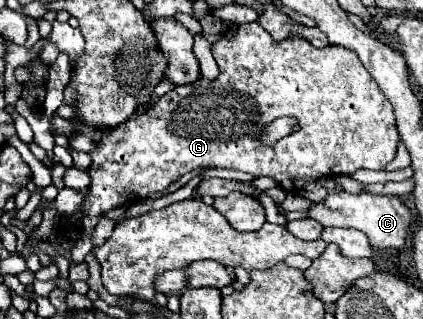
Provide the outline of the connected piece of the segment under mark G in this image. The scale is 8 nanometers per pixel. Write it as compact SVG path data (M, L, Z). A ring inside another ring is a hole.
M241 24L235 32L235 38L221 38L217 44L213 44L213 56L219 64L219 76L217 80L209 82L205 78L199 78L195 84L189 86L177 86L175 90L171 90L169 94L165 94L163 98L159 98L155 102L153 108L145 110L145 112L137 112L135 116L131 116L127 122L119 124L113 130L105 130L103 138L99 142L99 148L95 152L91 152L93 164L89 168L89 176L91 176L91 186L87 190L87 200L85 200L85 216L101 216L121 204L125 204L129 198L147 198L147 194L151 192L161 192L165 190L171 182L179 180L183 174L197 170L197 168L233 168L233 170L241 170L241 172L251 172L255 176L269 176L273 178L281 188L285 188L287 192L297 192L303 190L309 182L319 180L321 176L339 176L339 174L353 174L359 168L369 168L369 170L383 170L385 164L389 164L395 158L395 150L399 144L399 132L397 132L397 124L395 124L395 116L393 116L393 108L387 102L387 98L379 92L375 80L371 78L371 74L363 68L363 64L359 64L359 58L355 56L355 52L343 48L343 46L327 46L327 48L315 48L313 44L309 44L305 38L295 38L295 40L283 40L279 44L275 44L271 40L271 36L257 24ZM281 116L295 116L299 120L301 130L297 134L285 136L283 140L279 140L273 148L267 148L259 142L259 130L261 126L273 122L275 118Z

